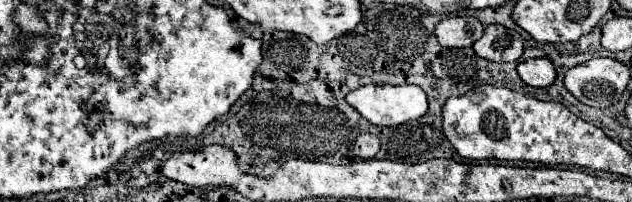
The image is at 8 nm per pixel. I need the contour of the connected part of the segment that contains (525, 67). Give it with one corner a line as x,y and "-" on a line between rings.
540,57
540,59
528,59
518,63
518,75
526,85
548,87
556,79
556,69
548,57

